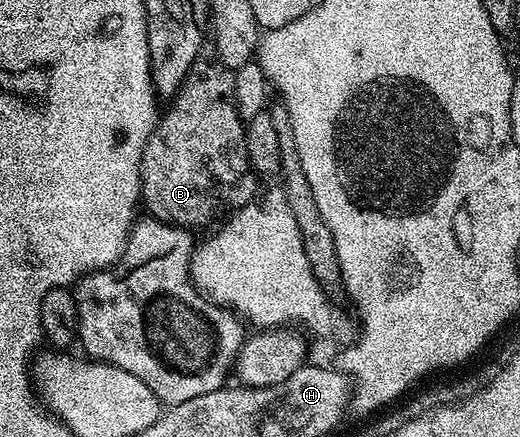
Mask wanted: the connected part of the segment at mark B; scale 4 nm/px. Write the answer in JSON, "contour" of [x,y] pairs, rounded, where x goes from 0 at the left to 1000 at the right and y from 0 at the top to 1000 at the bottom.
{"contour":[[[387,105],[385,126],[365,149],[337,217],[329,220],[323,256],[306,265],[300,295],[281,323],[269,362],[269,442],[283,490],[315,510],[356,524],[379,524],[413,506],[421,492],[437,494],[494,453],[496,400],[479,380],[471,275],[462,270],[450,222],[448,156],[415,130],[413,105]]]}

